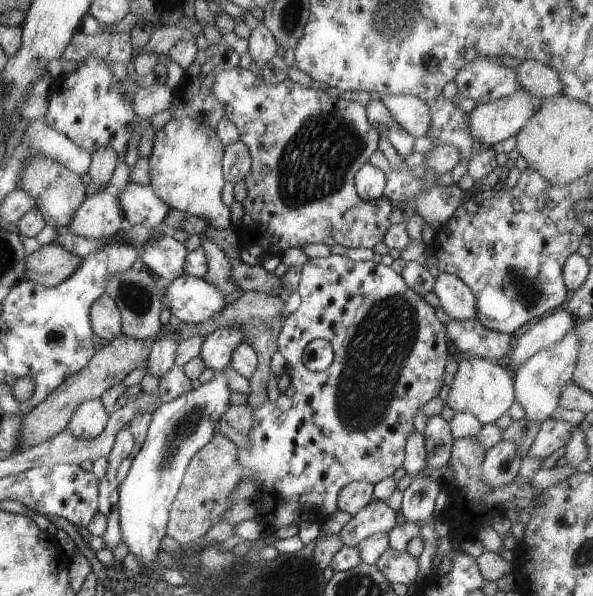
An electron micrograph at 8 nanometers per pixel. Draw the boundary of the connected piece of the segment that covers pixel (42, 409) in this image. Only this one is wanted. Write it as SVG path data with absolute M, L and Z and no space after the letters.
M121 334L109 341L107 346L96 350L85 368L68 376L63 384L60 384L45 400L22 418L22 436L16 452L34 447L67 430L69 421L80 404L87 399L99 399L106 390L121 383L123 378L135 368L144 369L155 341L155 337L139 340Z

